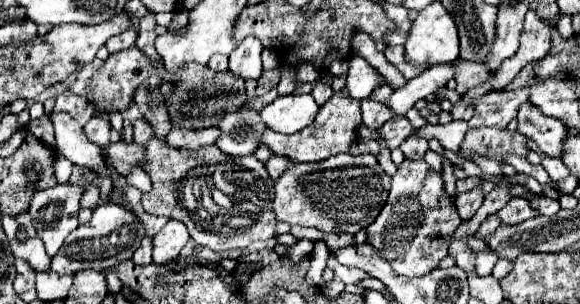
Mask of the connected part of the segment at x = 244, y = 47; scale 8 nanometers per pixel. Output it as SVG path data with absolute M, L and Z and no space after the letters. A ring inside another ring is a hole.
M246 37L232 53L230 53L230 71L244 81L262 77L262 61L260 61L262 45L256 37Z

